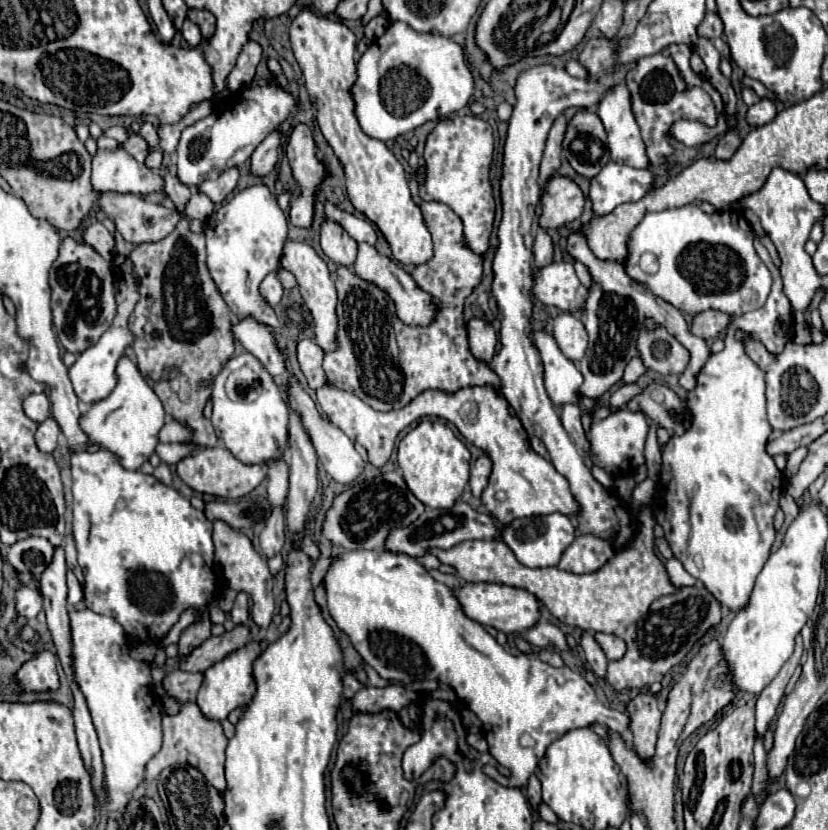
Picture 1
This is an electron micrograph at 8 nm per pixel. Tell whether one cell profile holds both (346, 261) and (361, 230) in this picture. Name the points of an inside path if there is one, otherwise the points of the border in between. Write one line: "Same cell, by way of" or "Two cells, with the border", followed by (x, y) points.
Two cells, with the border (327, 217), (343, 227), (358, 242)

